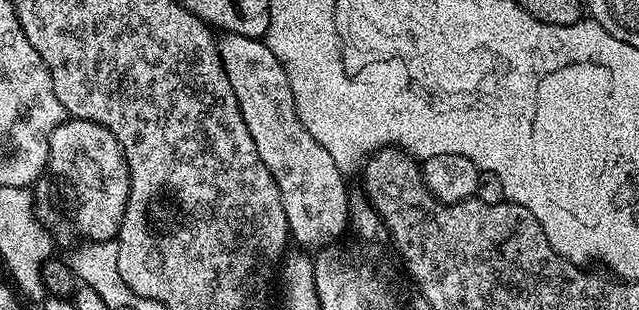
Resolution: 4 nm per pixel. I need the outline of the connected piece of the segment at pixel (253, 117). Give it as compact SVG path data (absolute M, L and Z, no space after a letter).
M231 32L217 37L220 62L228 82L232 82L232 94L240 106L244 126L256 142L260 162L268 166L272 178L282 195L284 214L290 227L290 236L298 244L317 250L330 246L342 231L347 231L350 223L351 189L346 189L343 169L332 162L332 154L304 130L296 114L292 98L292 86L280 58L272 54L265 39L244 38L244 34Z

